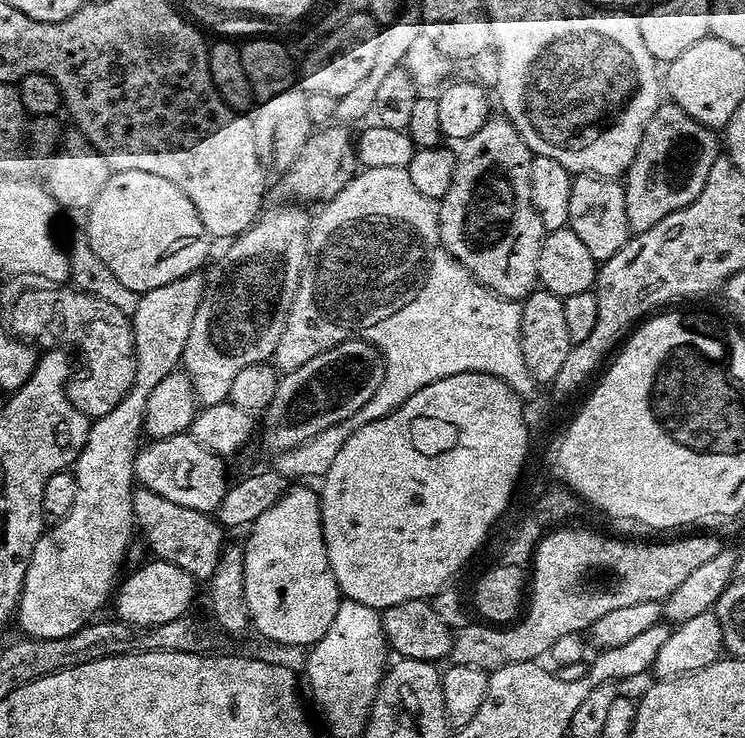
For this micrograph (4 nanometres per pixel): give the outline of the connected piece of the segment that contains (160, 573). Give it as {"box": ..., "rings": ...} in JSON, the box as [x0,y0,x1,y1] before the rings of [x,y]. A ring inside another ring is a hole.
{"box":[114,558,198,628],"rings":[[[152,558],[149,561],[149,564],[134,569],[124,581],[121,579],[114,592],[115,615],[127,624],[137,624],[140,628],[153,628],[162,622],[174,622],[179,616],[188,616],[188,607],[198,588],[197,581],[186,574],[186,570],[165,560]]]}

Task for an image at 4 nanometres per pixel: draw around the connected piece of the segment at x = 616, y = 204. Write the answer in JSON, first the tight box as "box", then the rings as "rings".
{"box":[567,174,630,262],"rings":[[[580,174],[570,186],[570,214],[567,227],[582,238],[586,250],[598,262],[609,260],[630,238],[626,222],[624,185],[619,179]]]}

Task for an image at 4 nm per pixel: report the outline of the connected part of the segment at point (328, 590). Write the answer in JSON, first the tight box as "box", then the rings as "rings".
{"box":[244,487,342,644],"rings":[[[289,487],[277,504],[270,506],[250,526],[248,544],[244,549],[244,593],[248,603],[248,615],[253,629],[257,628],[268,640],[276,644],[316,644],[334,622],[342,599],[339,586],[330,570],[330,562],[324,545],[320,525],[320,498],[308,488]]]}

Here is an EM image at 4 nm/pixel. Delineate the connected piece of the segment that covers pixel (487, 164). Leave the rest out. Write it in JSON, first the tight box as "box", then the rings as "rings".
{"box":[438,118,546,302],"rings":[[[490,118],[478,134],[459,145],[450,190],[446,190],[438,204],[440,245],[491,292],[520,302],[537,287],[538,250],[546,233],[530,198],[530,166],[534,154],[516,133],[515,126],[507,118],[499,119]]]}

